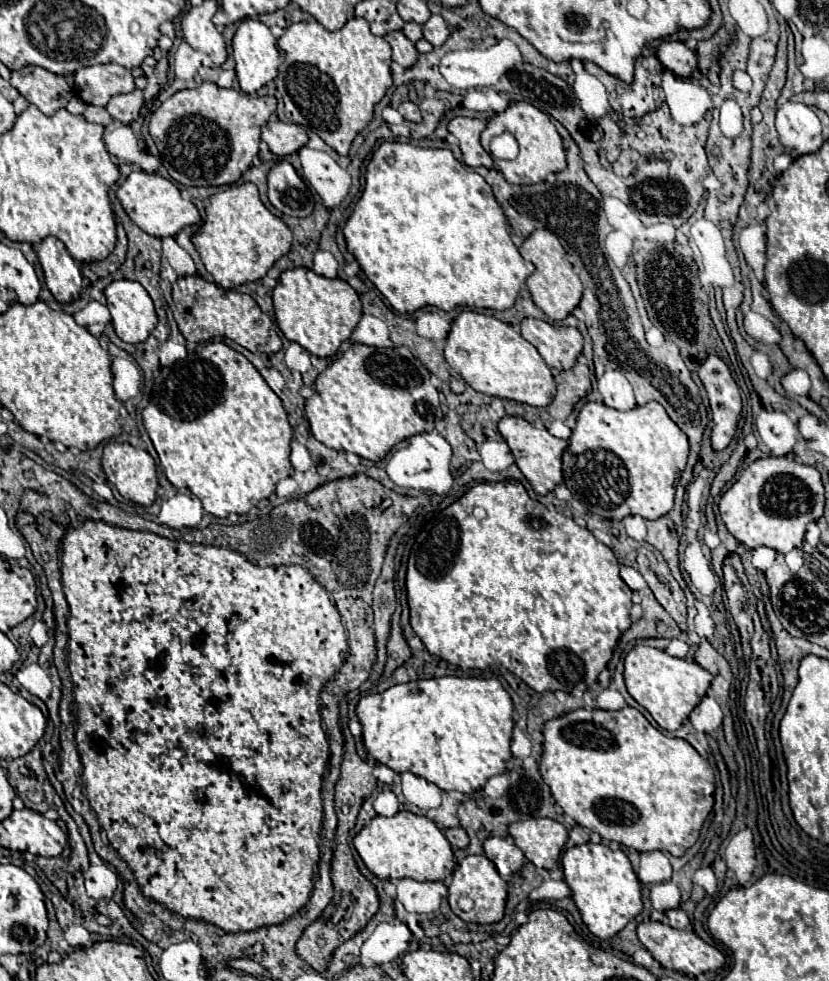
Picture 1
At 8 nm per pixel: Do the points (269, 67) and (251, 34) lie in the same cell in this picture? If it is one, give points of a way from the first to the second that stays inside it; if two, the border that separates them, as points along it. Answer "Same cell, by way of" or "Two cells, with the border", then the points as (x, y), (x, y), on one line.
Same cell, by way of (257, 50)

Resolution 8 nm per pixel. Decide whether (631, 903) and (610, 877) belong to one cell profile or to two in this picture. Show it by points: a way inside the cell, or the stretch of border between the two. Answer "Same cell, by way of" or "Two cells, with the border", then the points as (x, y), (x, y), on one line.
Same cell, by way of (626, 887)

